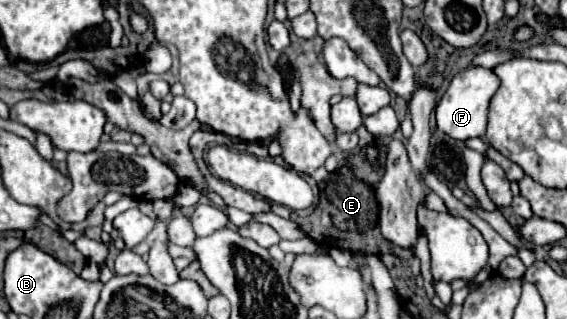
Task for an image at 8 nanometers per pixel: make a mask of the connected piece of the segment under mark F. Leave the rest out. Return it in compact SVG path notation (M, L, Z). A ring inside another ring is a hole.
M467 68L459 72L435 108L437 130L453 140L483 138L487 128L489 100L497 92L497 88L499 88L499 78L489 68Z

